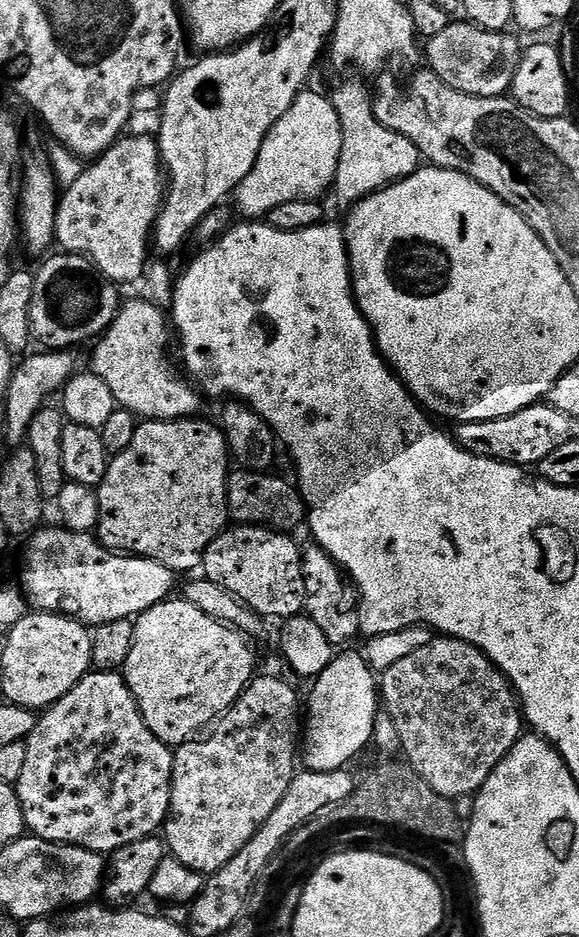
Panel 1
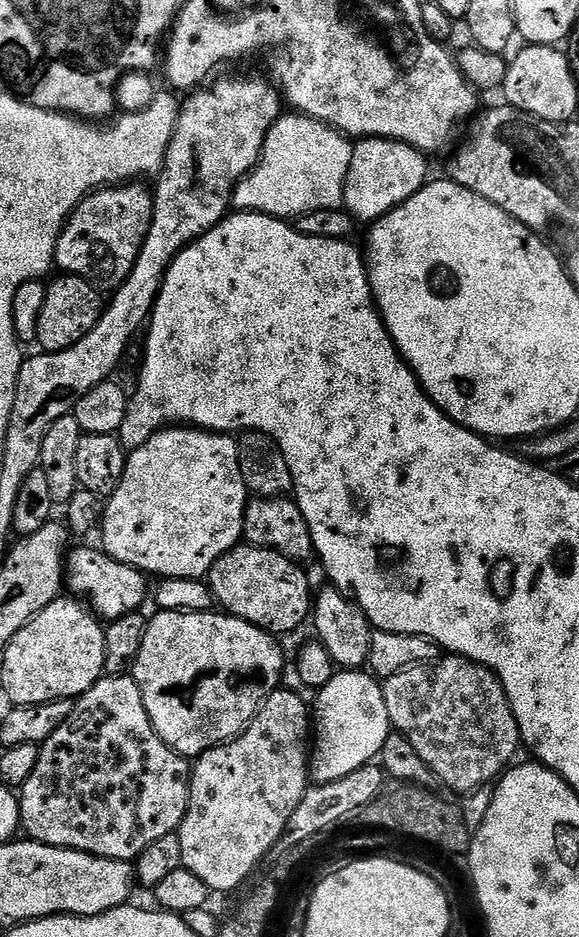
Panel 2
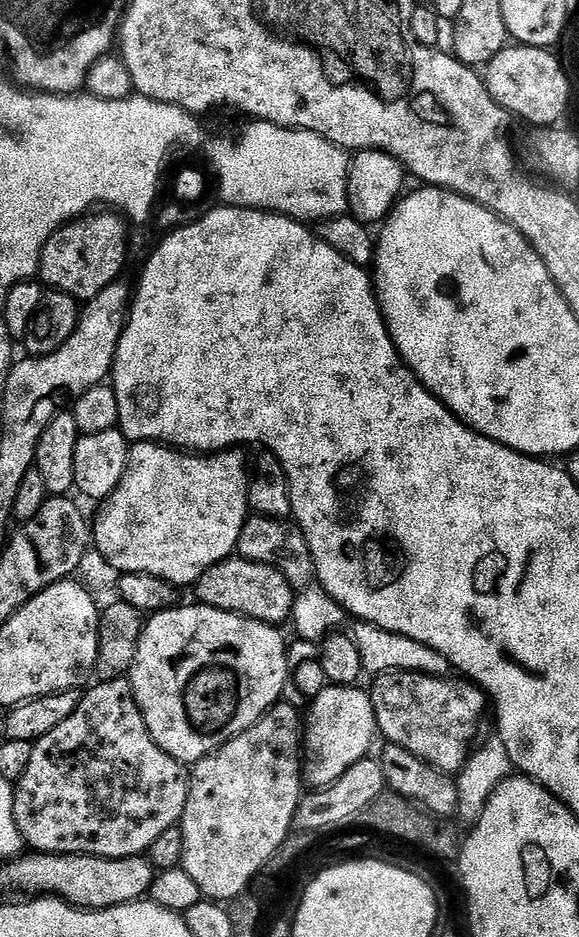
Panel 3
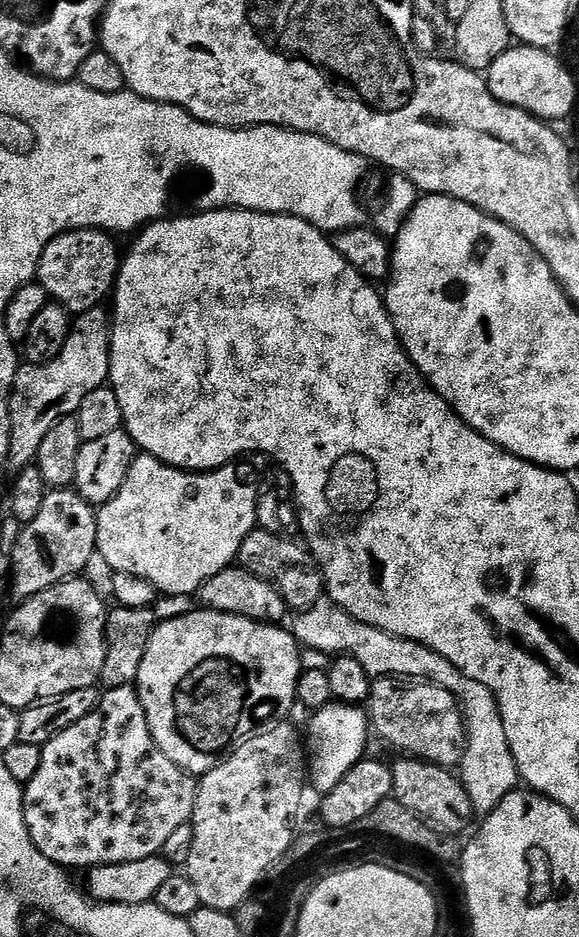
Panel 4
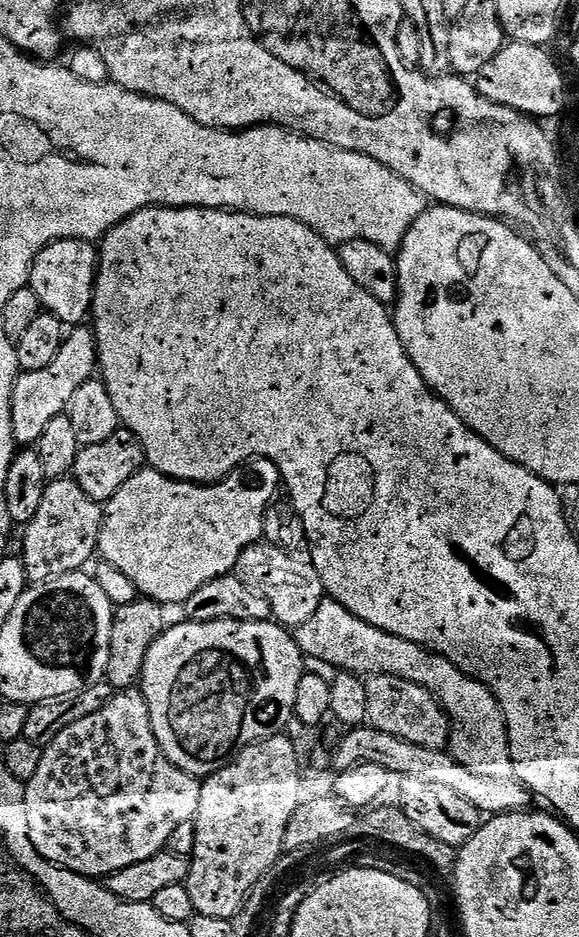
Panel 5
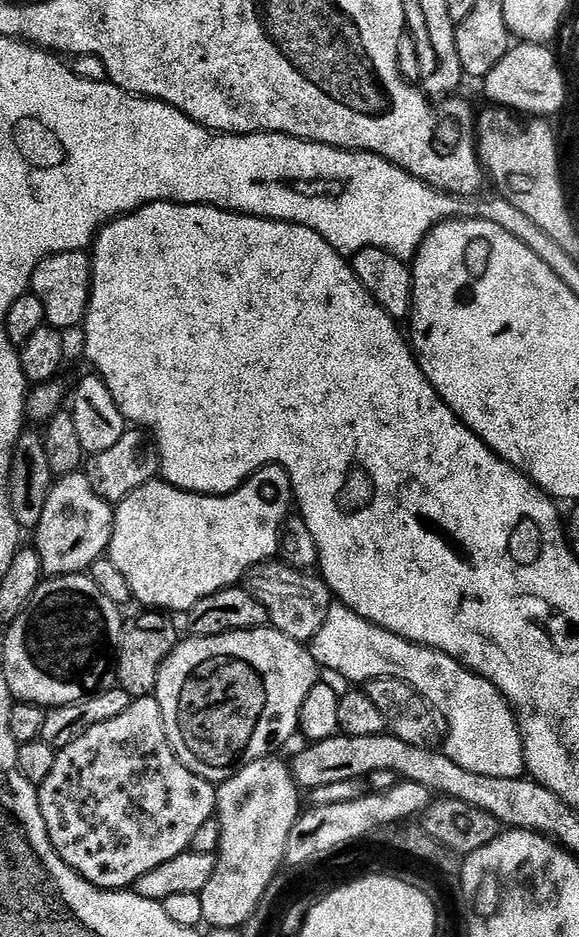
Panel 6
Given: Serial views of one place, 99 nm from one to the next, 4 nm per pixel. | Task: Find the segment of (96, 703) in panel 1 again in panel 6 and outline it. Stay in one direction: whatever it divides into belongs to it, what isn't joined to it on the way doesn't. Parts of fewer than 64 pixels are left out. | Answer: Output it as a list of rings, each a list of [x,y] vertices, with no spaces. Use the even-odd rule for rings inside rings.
[[[155,695],[135,697],[118,718],[90,726],[70,746],[59,749],[54,770],[38,786],[42,819],[62,862],[95,888],[109,890],[131,889],[142,874],[150,874],[162,862],[189,851],[208,819],[215,817],[216,789],[213,781],[191,772],[174,754],[166,738],[162,706],[158,706]]]

